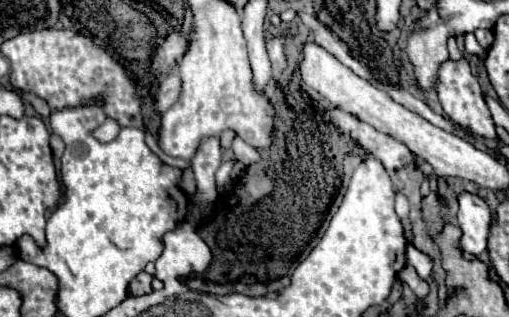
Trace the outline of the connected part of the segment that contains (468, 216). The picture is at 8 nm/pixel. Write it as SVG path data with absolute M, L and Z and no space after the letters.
M471 193L459 195L457 225L461 229L459 247L463 251L463 259L479 259L479 255L485 253L491 217L493 213L481 197Z

